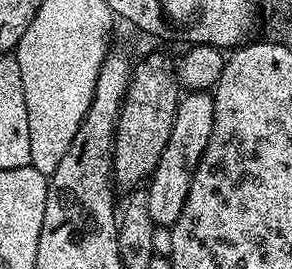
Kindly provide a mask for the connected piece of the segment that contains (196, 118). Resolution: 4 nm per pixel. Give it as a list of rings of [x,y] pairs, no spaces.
[[[208,90],[189,91],[180,96],[167,149],[163,149],[163,157],[159,157],[159,165],[147,183],[149,212],[158,228],[172,228],[179,213],[183,213],[183,205],[191,189],[193,174],[207,149],[207,141],[211,141],[211,129],[214,125],[215,105],[213,96]]]

